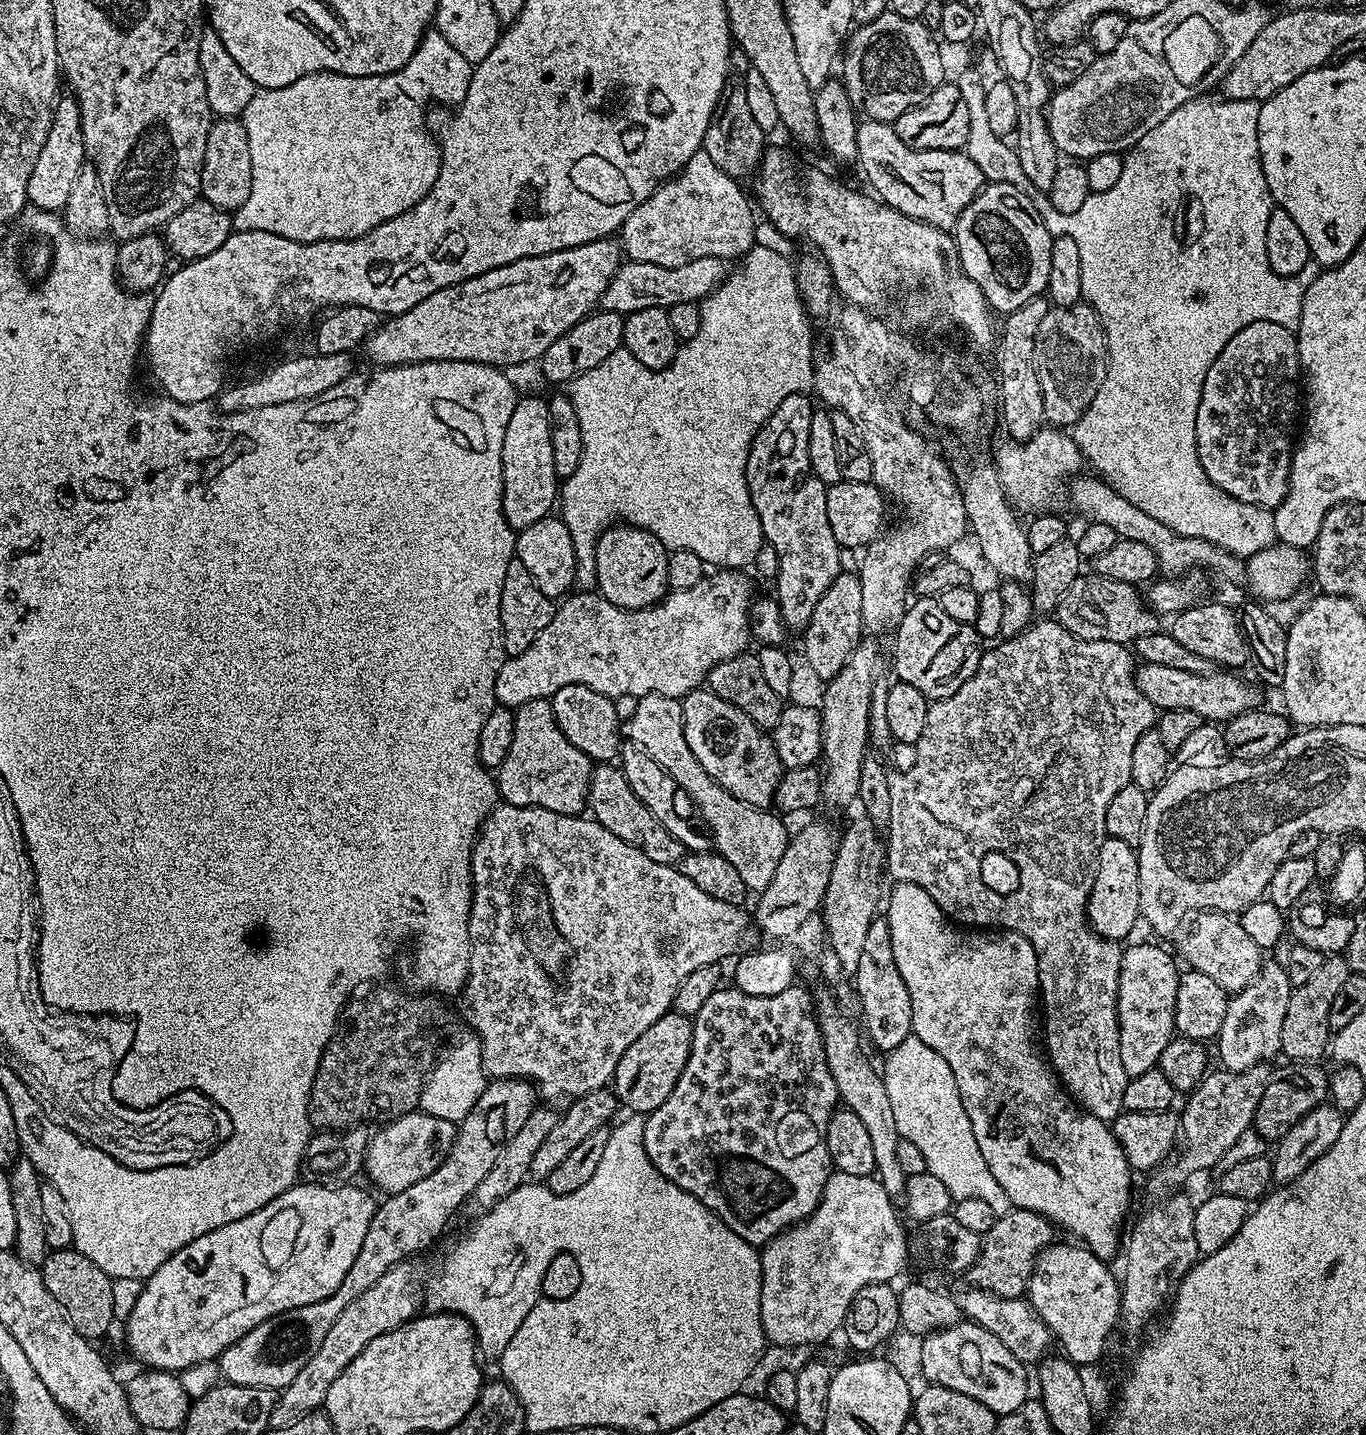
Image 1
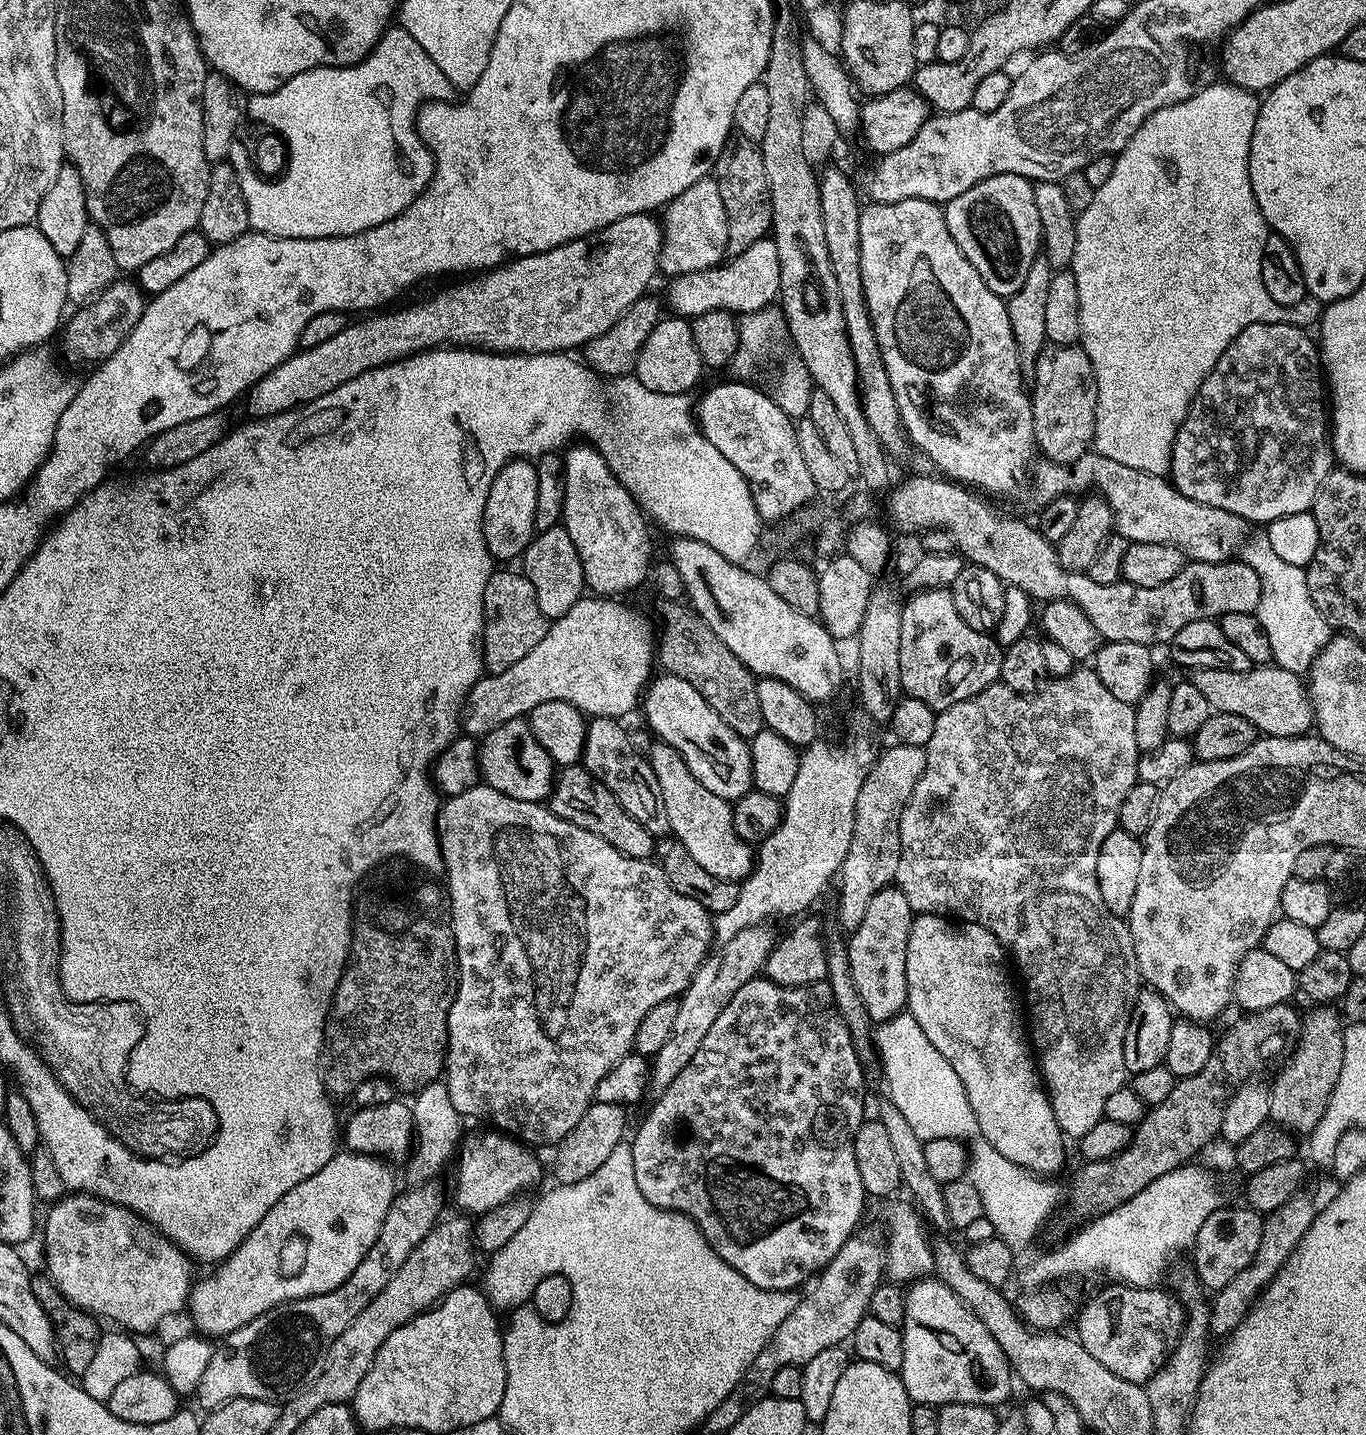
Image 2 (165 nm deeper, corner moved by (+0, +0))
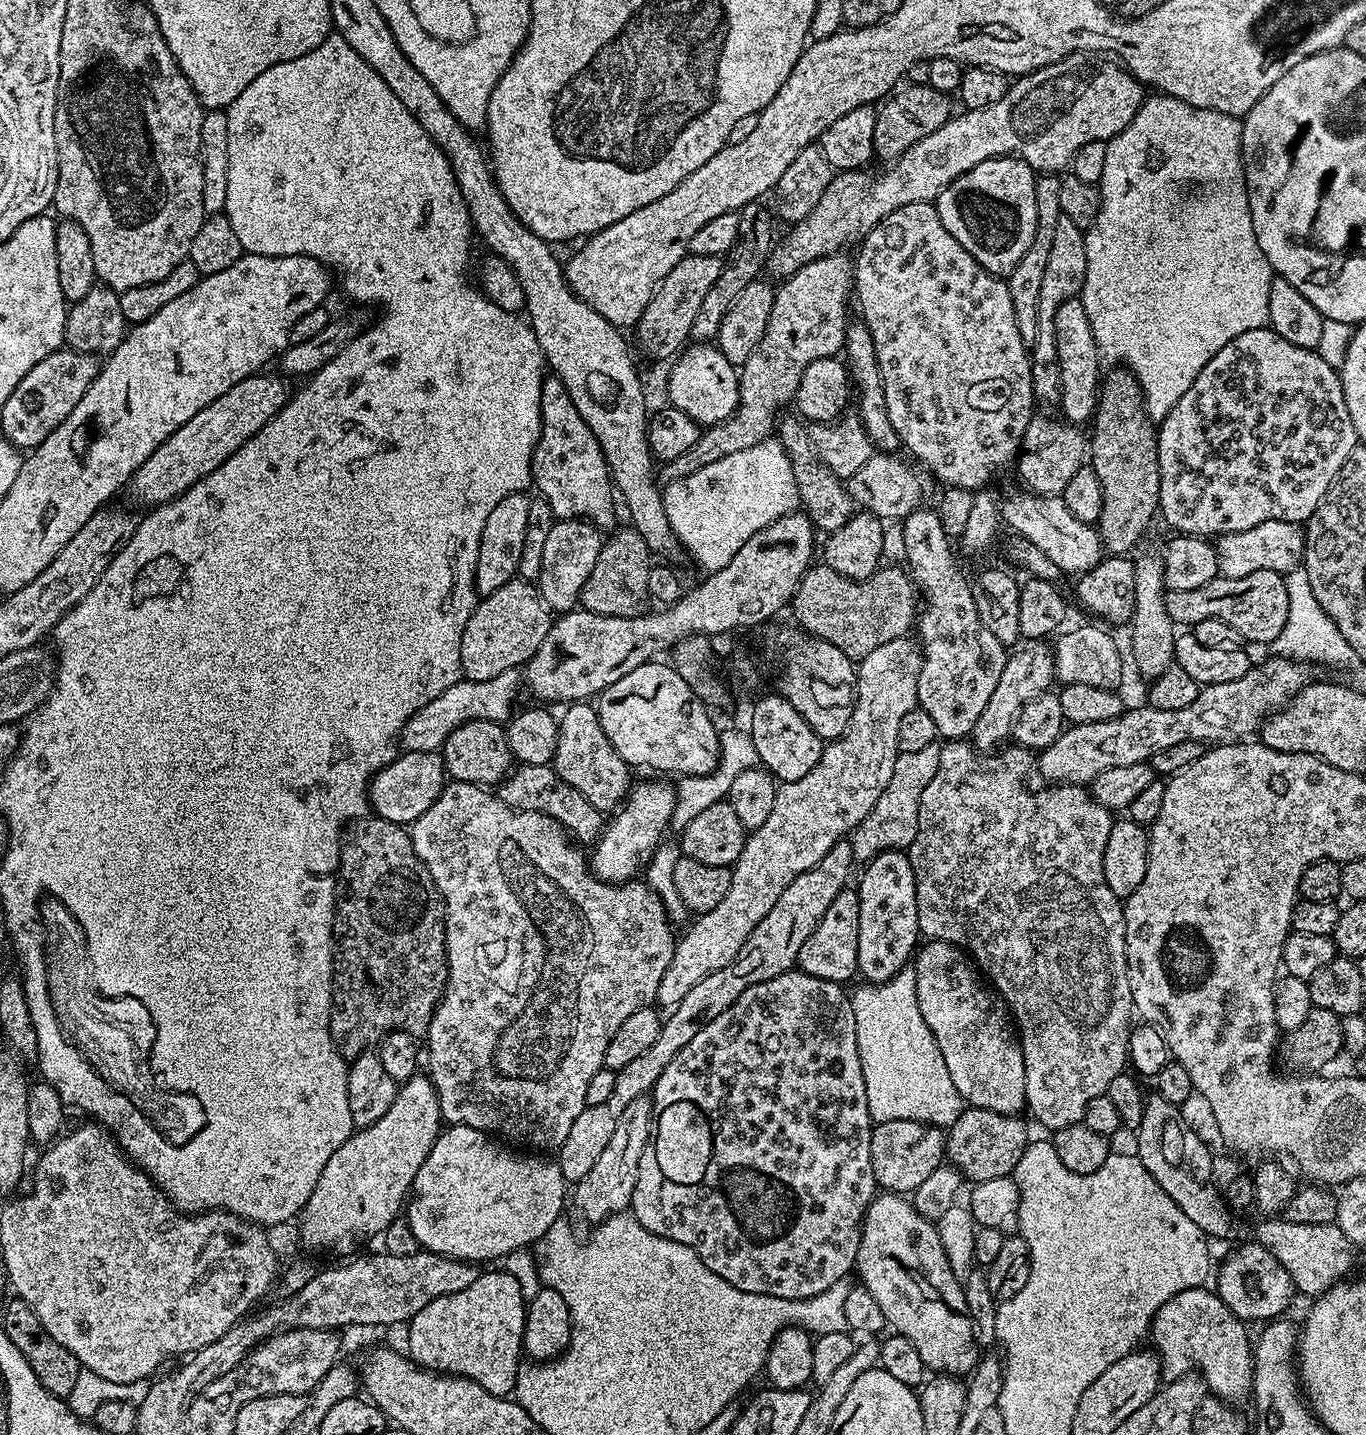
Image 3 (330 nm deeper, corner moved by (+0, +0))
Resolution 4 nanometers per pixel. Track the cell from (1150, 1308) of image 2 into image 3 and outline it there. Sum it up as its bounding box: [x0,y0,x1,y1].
[1150,1286,1253,1405]

